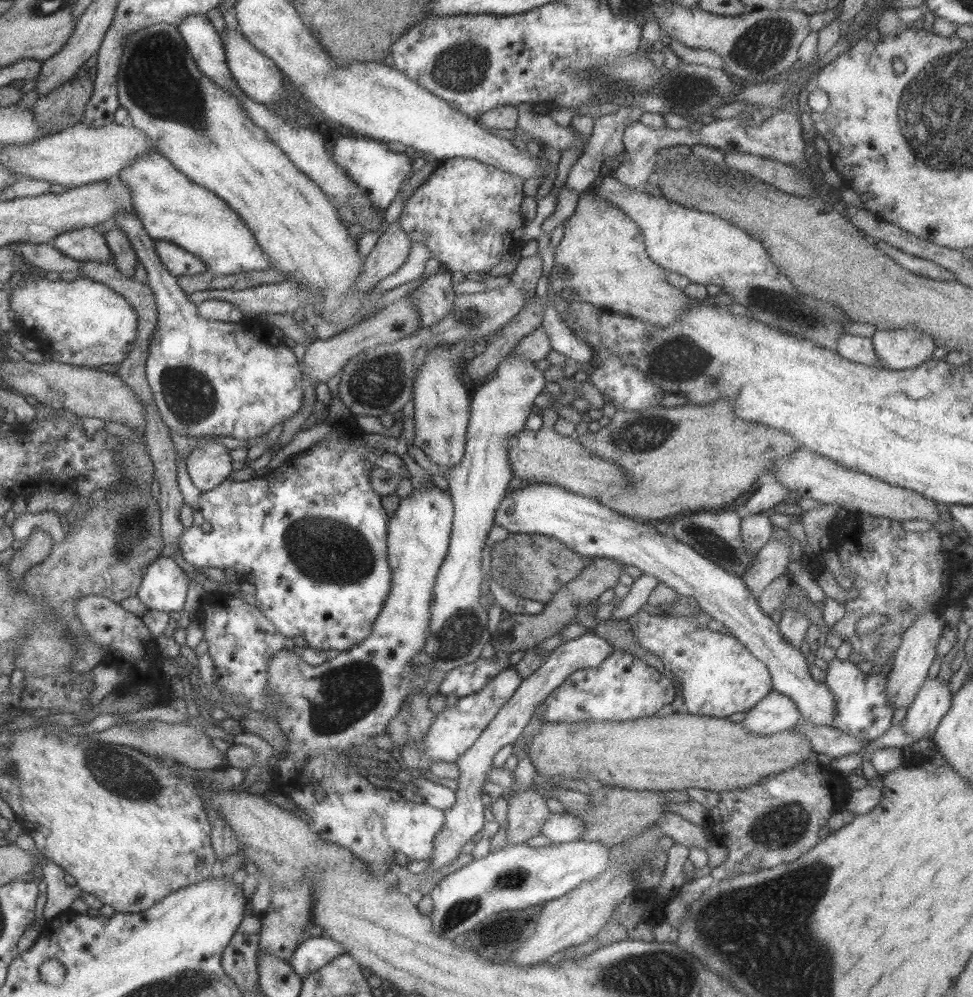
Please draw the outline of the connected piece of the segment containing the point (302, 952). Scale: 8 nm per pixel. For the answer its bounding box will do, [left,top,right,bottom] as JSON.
[289,937,343,980]

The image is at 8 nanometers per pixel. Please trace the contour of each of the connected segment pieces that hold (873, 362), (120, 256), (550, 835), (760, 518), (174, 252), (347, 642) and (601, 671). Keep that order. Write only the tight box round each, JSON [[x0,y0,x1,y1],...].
[[834,333,882,368],[105,224,135,277],[541,813,583,844],[739,512,774,555],[153,239,205,277],[177,418,393,651],[531,649,675,723]]

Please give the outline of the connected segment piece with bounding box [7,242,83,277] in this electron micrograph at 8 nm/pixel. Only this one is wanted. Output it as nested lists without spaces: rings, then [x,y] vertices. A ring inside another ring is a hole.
[[[17,242],[15,244],[7,244],[15,253],[19,253],[23,260],[27,261],[31,266],[37,266],[47,272],[75,272],[79,277],[83,277],[83,273],[79,273],[81,263],[65,256],[57,247],[51,247],[47,243],[31,244],[29,242]]]

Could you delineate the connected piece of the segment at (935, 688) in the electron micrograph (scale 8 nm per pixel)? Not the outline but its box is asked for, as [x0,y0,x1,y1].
[901,677,951,740]

